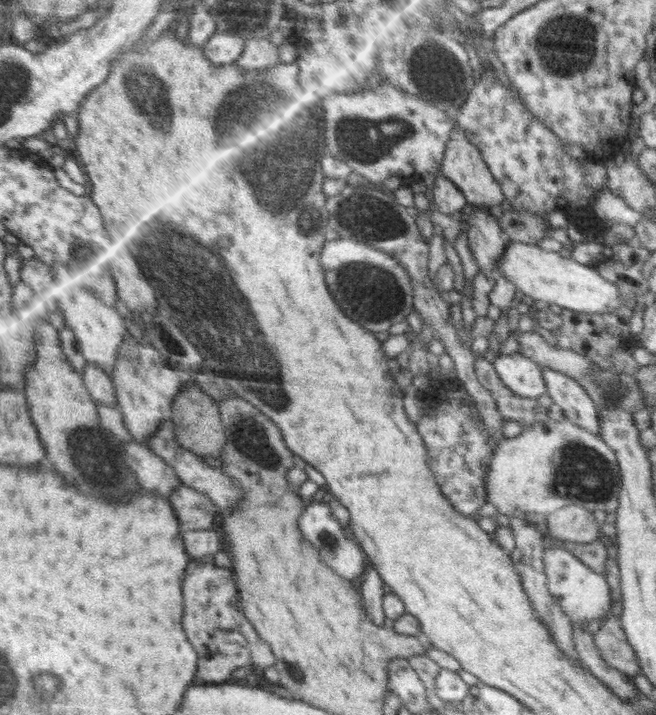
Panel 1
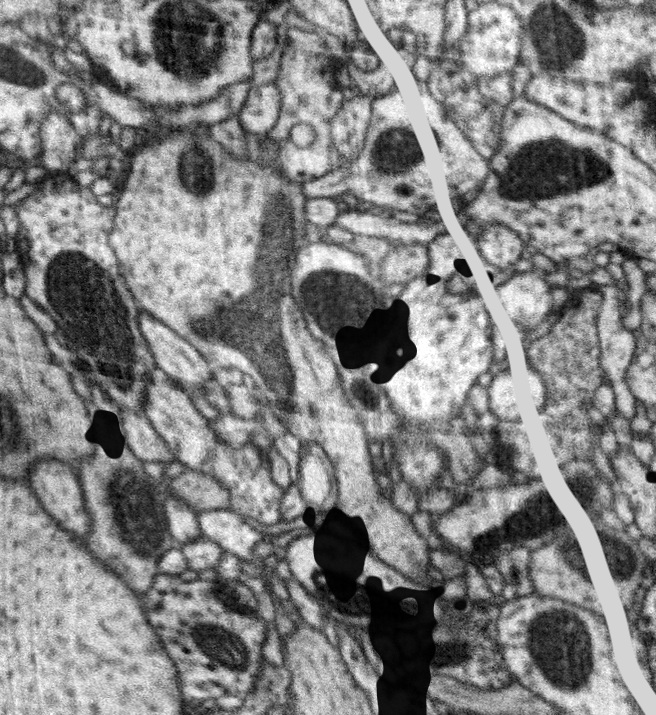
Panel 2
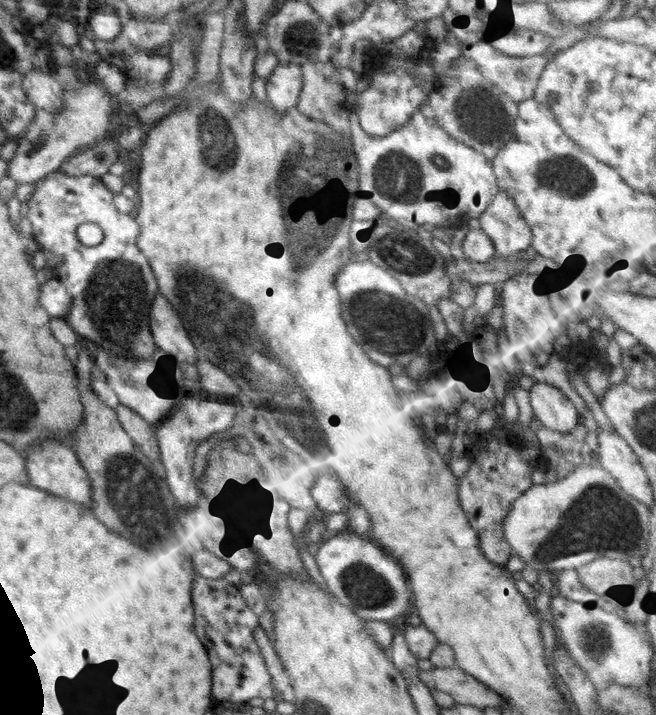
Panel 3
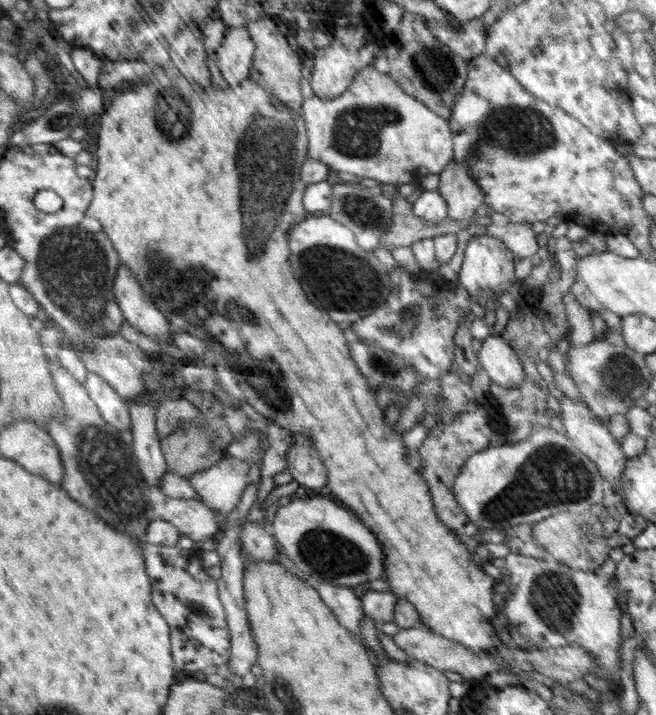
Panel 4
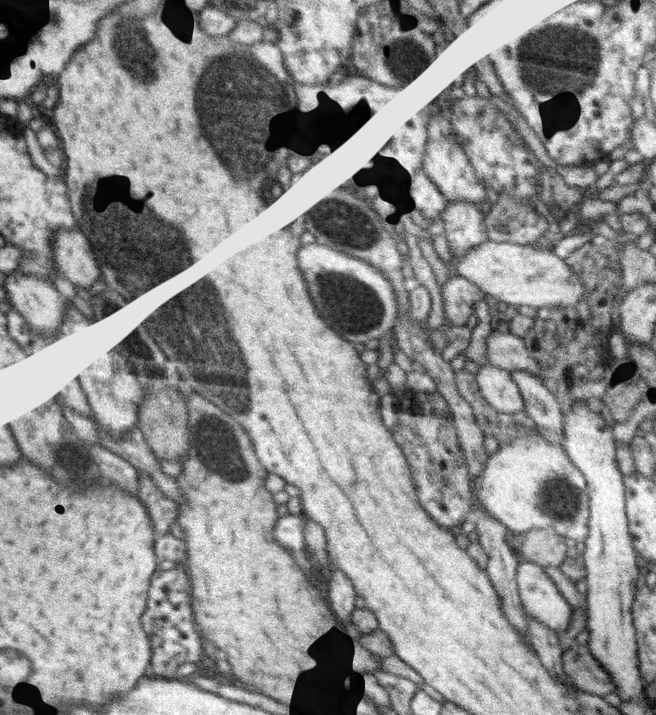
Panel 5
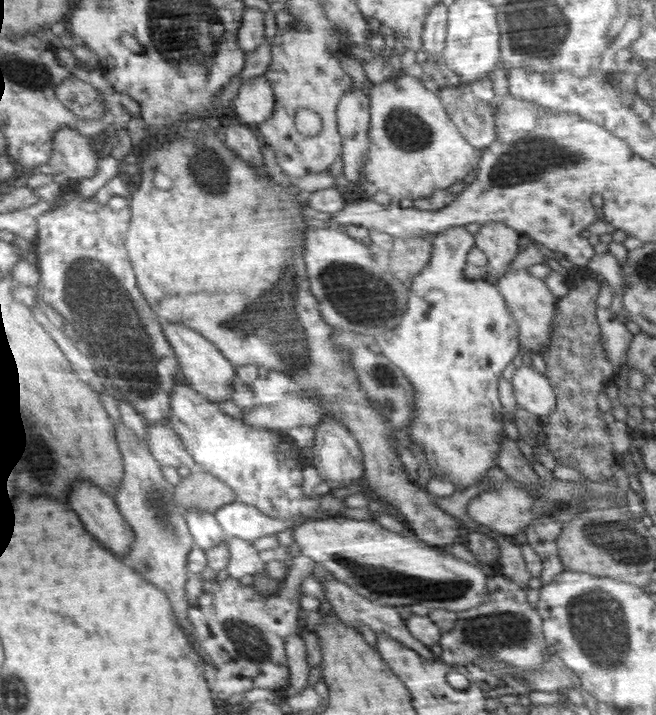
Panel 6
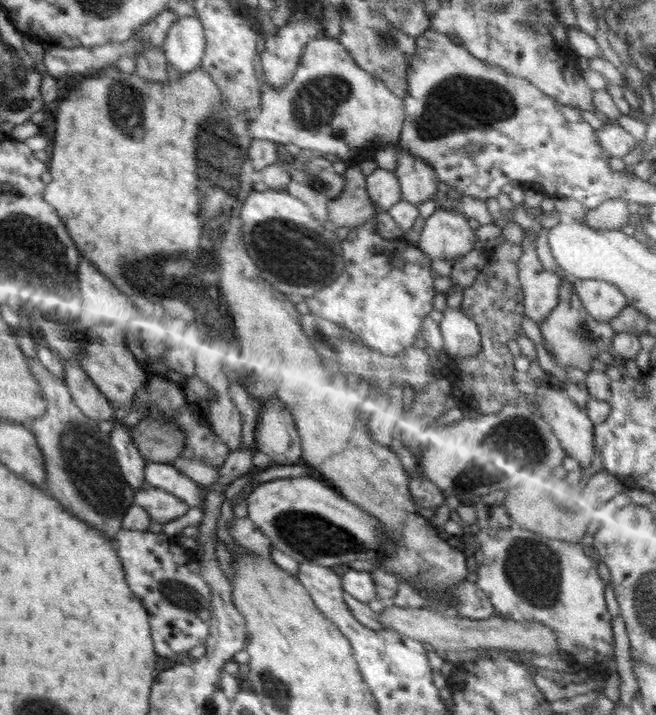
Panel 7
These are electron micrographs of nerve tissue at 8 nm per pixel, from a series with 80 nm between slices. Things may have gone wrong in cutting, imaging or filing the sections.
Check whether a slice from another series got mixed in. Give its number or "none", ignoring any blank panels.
none

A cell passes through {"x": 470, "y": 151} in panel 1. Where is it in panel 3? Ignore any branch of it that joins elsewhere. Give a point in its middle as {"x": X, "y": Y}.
{"x": 510, "y": 234}

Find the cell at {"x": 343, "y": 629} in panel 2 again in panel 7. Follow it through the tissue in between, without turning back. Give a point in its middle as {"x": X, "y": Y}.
{"x": 396, "y": 667}

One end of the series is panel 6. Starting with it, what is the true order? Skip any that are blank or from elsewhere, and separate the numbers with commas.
6, 2, 7, 4, 3, 1, 5

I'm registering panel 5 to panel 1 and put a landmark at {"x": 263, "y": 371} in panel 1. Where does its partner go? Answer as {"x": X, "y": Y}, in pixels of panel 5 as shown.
{"x": 231, "y": 372}

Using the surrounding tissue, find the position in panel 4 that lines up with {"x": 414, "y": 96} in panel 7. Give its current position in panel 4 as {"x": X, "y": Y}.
{"x": 461, "y": 125}

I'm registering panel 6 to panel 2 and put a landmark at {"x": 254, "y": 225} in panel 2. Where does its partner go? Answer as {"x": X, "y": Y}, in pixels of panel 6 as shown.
{"x": 271, "y": 215}

